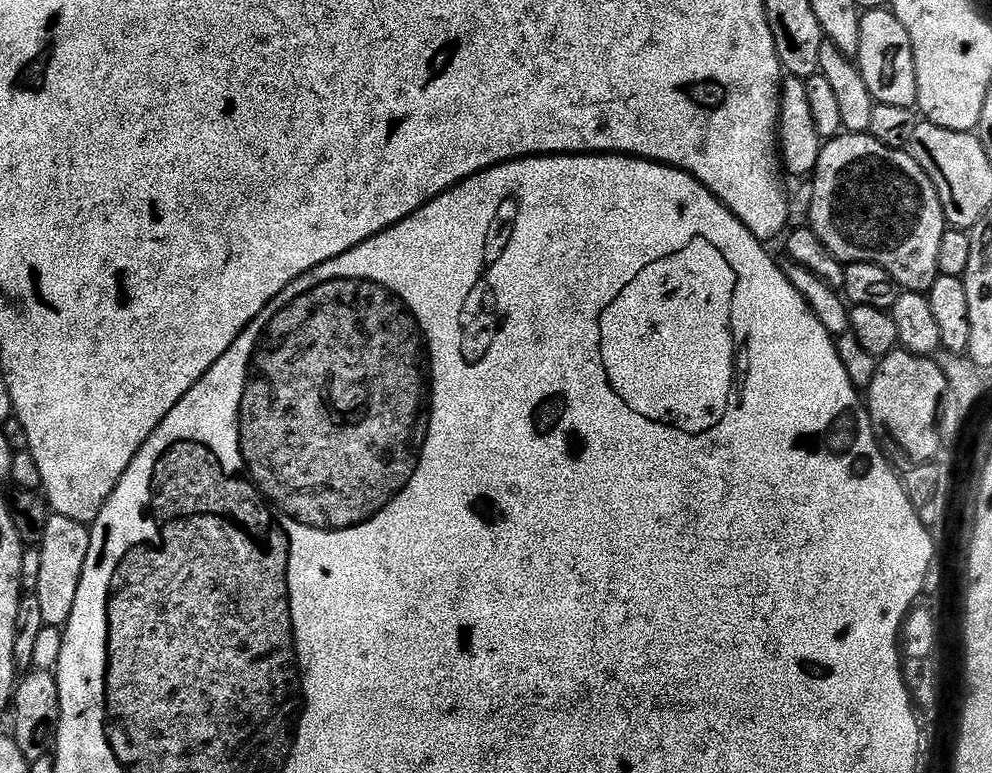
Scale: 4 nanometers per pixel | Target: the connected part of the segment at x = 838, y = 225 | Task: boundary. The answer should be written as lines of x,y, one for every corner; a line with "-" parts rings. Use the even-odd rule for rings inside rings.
841,134
827,141
820,149
820,158
816,171
810,180
812,189
812,206
810,212
810,227
818,234
818,238
845,265
850,264
877,264
882,266
894,278
894,282
900,284
901,289
906,292
923,292
925,294
934,286
934,282
941,276
938,270
938,250
942,247
942,234
946,230
946,221
944,219
944,207
940,201
938,190
934,186
931,176
925,170
924,165
917,162
912,156
911,151
903,148
891,148
882,146
871,136
865,135
863,138
857,138
852,134

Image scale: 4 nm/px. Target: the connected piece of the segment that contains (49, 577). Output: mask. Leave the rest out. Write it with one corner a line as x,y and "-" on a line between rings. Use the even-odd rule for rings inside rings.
49,515
46,522
46,538
38,546
42,554
42,566
38,569
38,586
35,595
42,609
42,622
46,628
63,629
70,614
74,614
74,598
78,598
78,582
82,582
82,570
86,566
86,554
90,554
90,528
74,518

